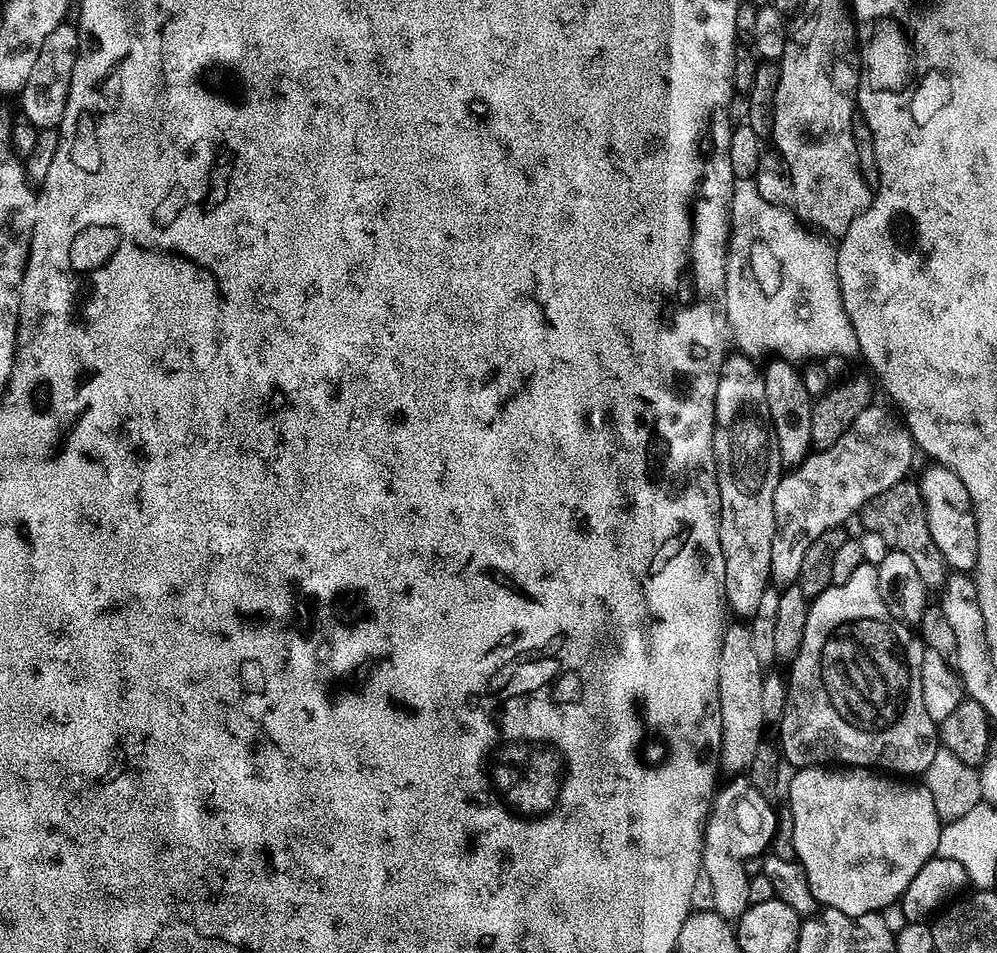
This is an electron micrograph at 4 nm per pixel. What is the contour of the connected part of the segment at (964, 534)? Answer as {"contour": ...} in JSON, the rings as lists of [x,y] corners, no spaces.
{"contour":[[[947,470],[928,472],[920,480],[919,495],[924,506],[924,519],[928,521],[928,539],[933,549],[944,555],[946,563],[960,574],[968,574],[975,569],[978,558],[978,530],[976,513],[968,499],[962,478]]]}

